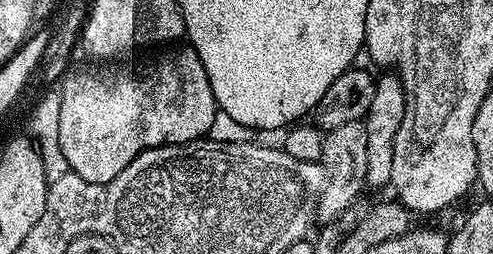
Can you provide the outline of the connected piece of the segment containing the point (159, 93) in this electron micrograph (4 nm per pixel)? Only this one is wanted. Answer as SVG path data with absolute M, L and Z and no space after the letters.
M191 48L158 63L153 74L124 74L113 86L104 86L96 74L68 72L59 89L58 144L69 171L103 186L144 150L201 141L218 109L206 68Z

